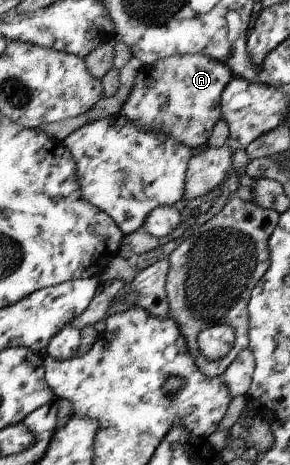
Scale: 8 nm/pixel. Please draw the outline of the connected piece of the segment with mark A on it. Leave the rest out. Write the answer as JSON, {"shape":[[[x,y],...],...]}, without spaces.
{"shape":[[[203,53],[156,60],[138,70],[119,116],[147,133],[162,133],[189,148],[200,149],[207,145],[215,126],[222,119],[222,96],[234,77],[227,63]]]}

